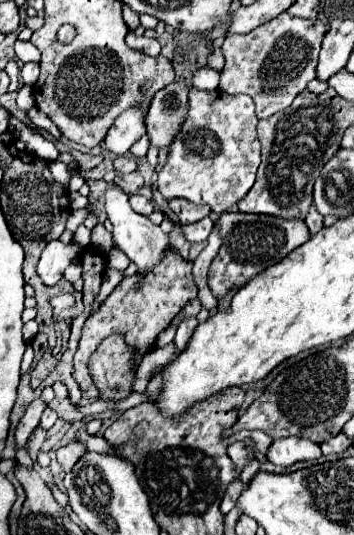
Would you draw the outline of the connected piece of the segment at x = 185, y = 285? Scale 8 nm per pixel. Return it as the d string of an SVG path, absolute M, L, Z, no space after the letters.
M167 250L161 264L145 276L143 288L135 288L135 282L137 282L137 276L123 278L123 282L107 296L107 300L101 304L101 308L91 318L87 318L87 322L83 326L83 336L79 340L79 348L77 348L75 364L73 364L73 378L77 380L77 384L83 392L83 398L89 398L89 400L99 398L99 392L87 370L87 360L105 336L123 334L127 344L137 350L135 360L141 360L143 354L147 354L151 350L151 346L155 344L159 332L163 332L171 324L171 320L181 312L181 308L197 296L197 286L193 282L193 274L191 274L191 262L185 262L173 250Z

